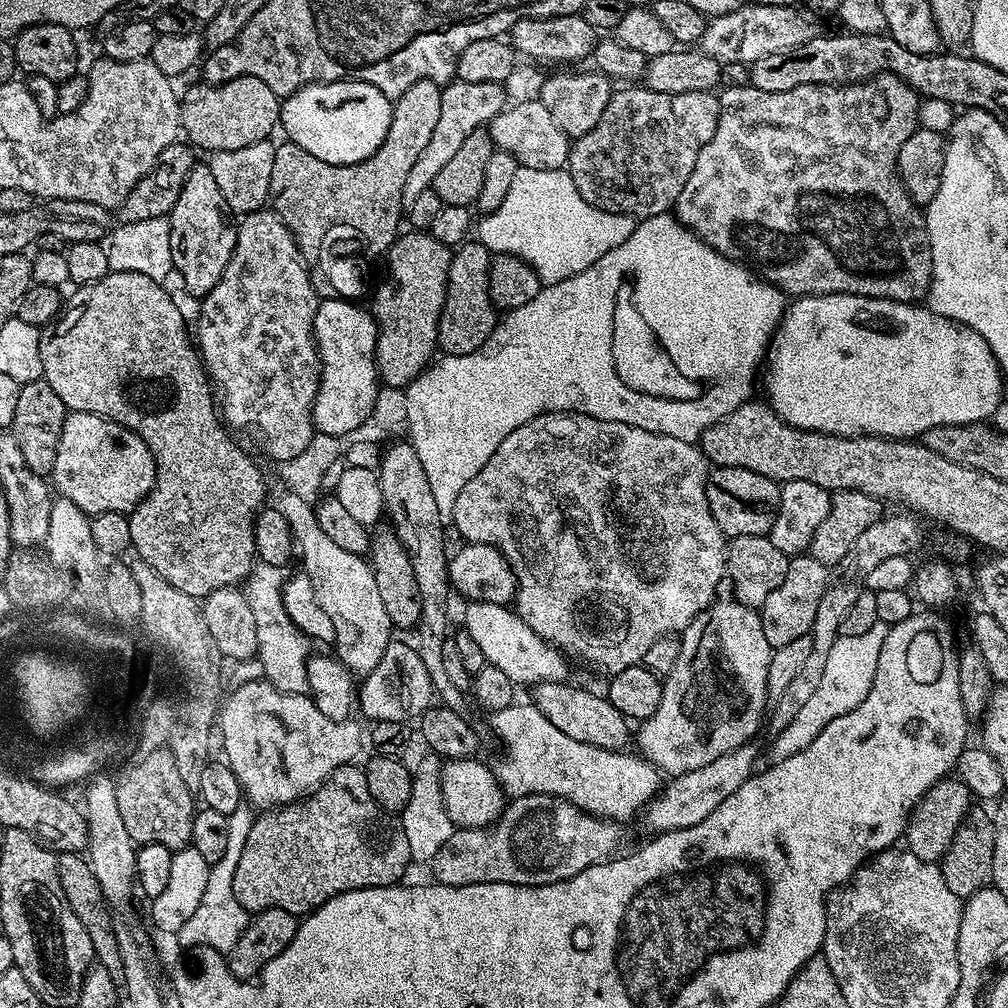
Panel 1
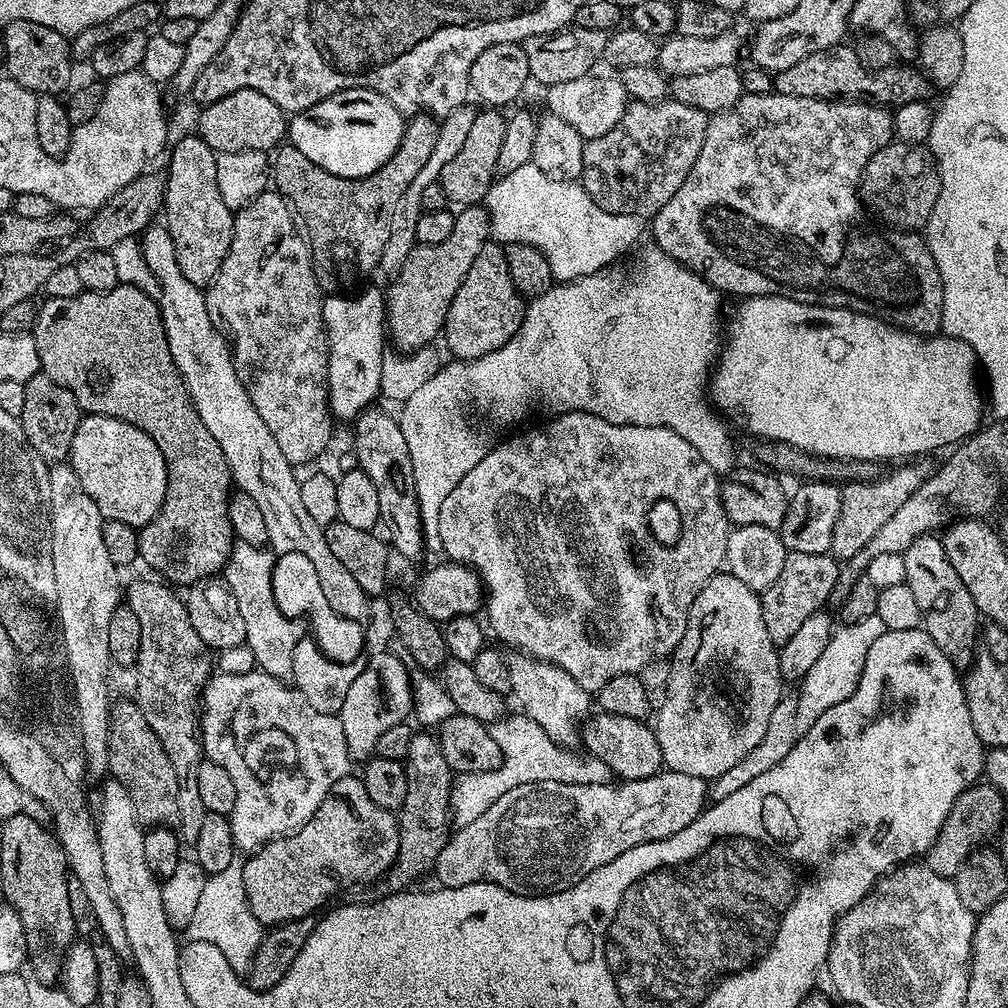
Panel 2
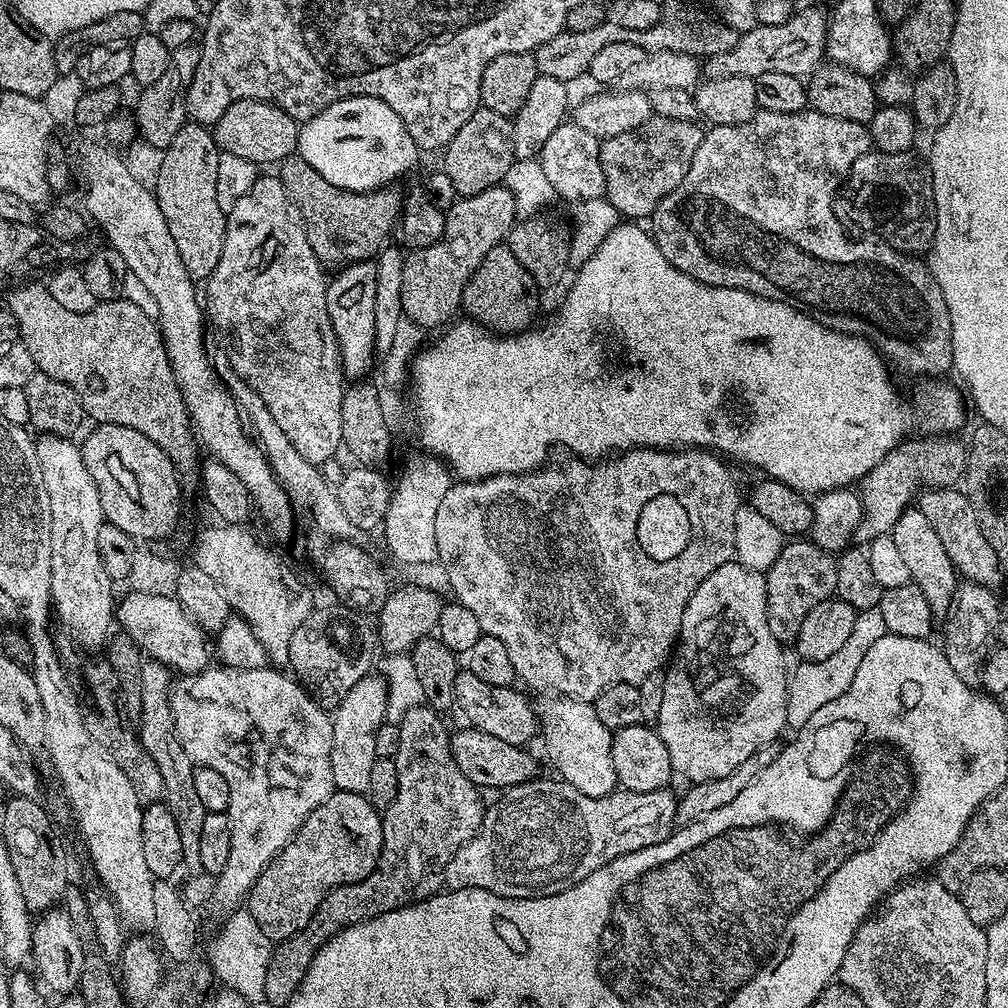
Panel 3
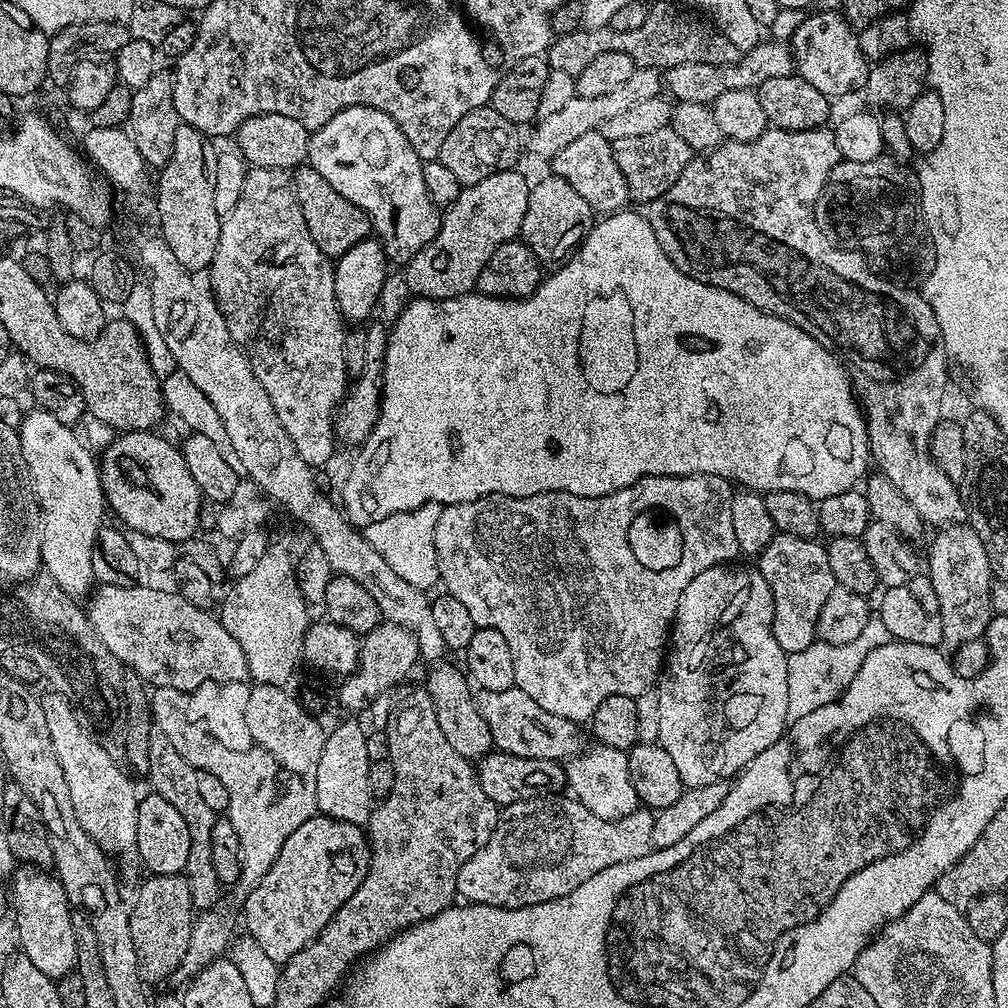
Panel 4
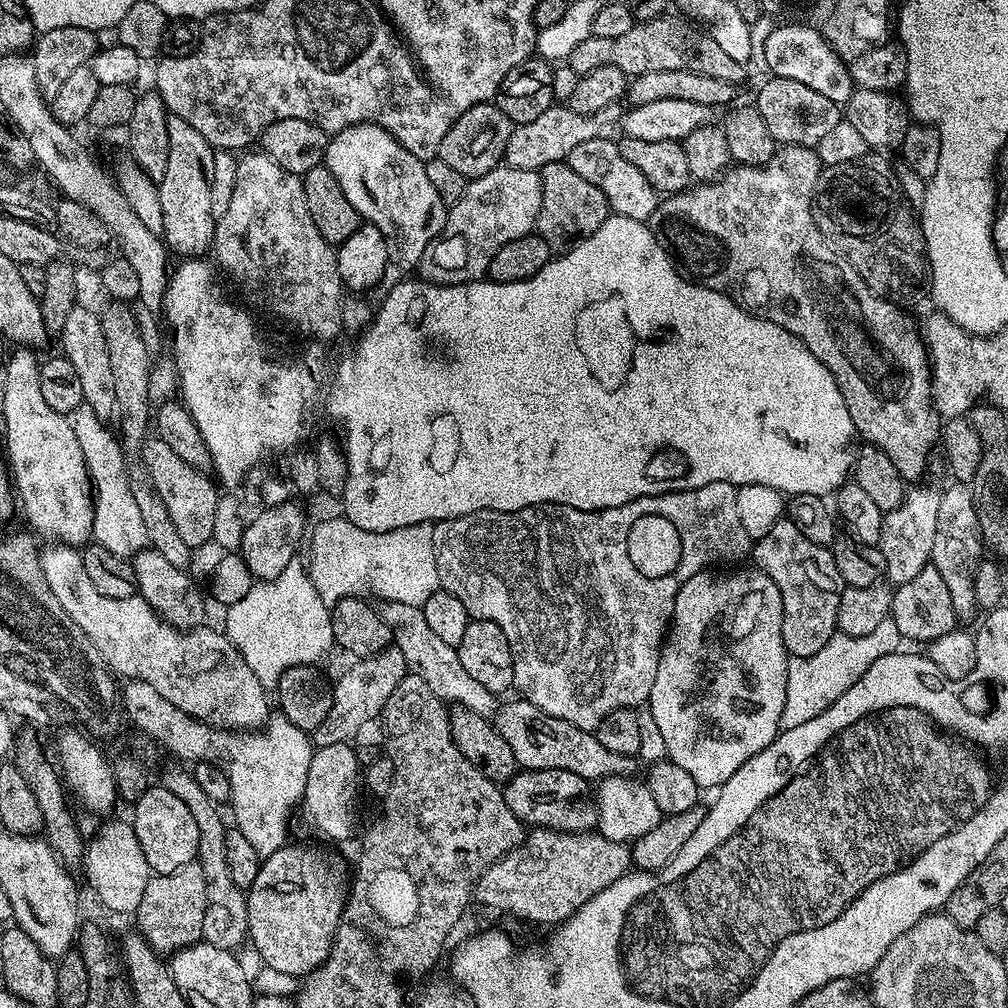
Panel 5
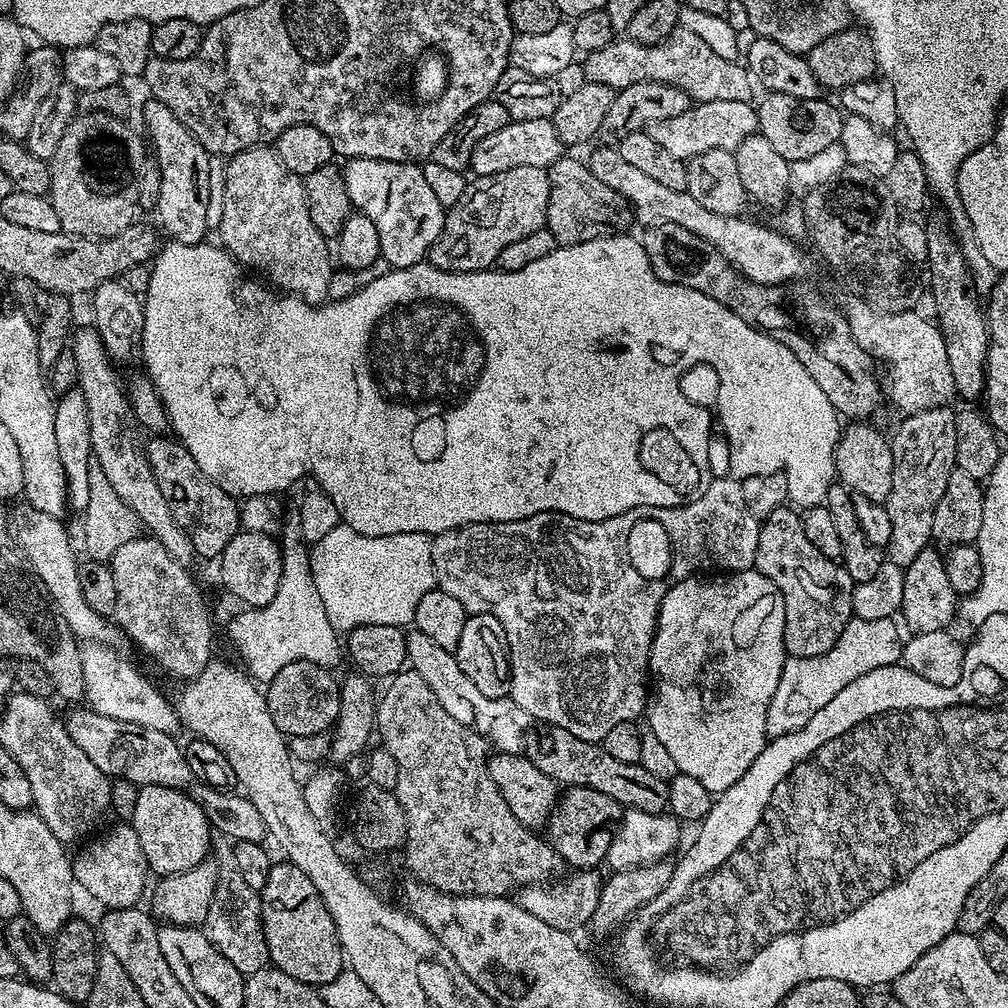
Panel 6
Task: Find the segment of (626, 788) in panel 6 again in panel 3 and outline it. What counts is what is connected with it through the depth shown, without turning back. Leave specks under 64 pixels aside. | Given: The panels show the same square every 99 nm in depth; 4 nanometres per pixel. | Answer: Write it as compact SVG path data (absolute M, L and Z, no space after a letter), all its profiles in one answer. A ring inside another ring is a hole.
M462 670L456 675L454 692L455 707L465 716L467 723L486 734L494 734L494 738L502 738L502 742L527 745L527 740L537 739L538 712L522 693L519 687L490 686L490 682L482 682L473 672Z

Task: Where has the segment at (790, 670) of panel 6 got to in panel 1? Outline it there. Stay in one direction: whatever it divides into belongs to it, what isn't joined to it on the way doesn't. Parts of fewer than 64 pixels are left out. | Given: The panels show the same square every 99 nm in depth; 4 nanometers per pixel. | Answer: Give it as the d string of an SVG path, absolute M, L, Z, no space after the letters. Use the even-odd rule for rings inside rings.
M881 620L874 622L870 630L853 636L840 636L830 649L830 655L826 657L826 671L822 673L822 683L810 699L802 705L802 710L786 730L775 733L772 744L773 761L785 760L810 746L814 738L826 726L826 722L834 722L834 718L842 718L842 714L850 714L854 706L858 706L870 694L870 686L874 682L874 674L878 670L878 654L882 654L882 642L886 642L886 634L889 625Z

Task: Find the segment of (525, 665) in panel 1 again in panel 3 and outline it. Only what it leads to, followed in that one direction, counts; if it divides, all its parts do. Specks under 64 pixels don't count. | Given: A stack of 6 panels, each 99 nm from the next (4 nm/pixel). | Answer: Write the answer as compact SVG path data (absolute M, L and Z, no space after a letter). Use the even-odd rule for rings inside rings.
M555 694L541 700L544 701L538 704L538 724L542 729L542 740L544 736L544 748L556 767L555 775L590 798L602 798L617 791L612 753L614 732L598 720L594 704Z

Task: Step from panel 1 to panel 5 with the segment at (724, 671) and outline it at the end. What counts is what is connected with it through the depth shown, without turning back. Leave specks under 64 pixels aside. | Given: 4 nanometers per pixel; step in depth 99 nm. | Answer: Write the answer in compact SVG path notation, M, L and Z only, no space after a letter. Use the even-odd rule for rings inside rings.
M705 570L694 574L690 582L678 590L678 598L674 602L672 611L672 623L665 635L664 646L660 649L658 658L658 675L654 678L654 686L648 695L647 708L654 714L654 722L658 730L662 733L662 739L666 741L667 759L672 760L702 790L719 789L721 784L725 784L754 754L766 750L770 742L774 742L781 731L780 718L782 716L782 706L786 706L786 670L788 669L789 655L784 649L782 642L782 594L778 594L778 586L770 582L770 578L765 572L751 570L752 572L728 572L732 570Z

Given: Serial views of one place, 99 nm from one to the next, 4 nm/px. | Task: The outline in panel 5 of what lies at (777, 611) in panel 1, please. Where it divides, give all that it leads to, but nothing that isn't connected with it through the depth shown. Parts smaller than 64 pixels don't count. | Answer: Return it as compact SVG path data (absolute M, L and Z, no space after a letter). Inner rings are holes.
M787 518L774 522L774 527L755 541L750 553L755 567L765 572L782 594L782 642L789 657L818 654L838 631L838 602L846 585L840 579L831 547L810 542L798 526Z

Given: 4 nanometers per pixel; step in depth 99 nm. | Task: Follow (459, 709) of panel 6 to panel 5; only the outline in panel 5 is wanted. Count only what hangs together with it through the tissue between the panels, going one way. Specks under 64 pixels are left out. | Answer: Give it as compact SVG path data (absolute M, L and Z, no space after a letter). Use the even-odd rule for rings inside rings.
M390 600L381 603L378 611L384 624L390 626L392 644L400 651L402 658L406 658L409 673L422 678L422 682L426 682L426 686L434 690L439 700L443 700L448 706L464 708L476 716L488 718L495 713L498 707L497 697L490 690L486 690L486 686L474 682L470 674L466 674L455 647L442 642L442 638L438 638L438 634L434 634L434 629L426 622L423 607L415 608Z

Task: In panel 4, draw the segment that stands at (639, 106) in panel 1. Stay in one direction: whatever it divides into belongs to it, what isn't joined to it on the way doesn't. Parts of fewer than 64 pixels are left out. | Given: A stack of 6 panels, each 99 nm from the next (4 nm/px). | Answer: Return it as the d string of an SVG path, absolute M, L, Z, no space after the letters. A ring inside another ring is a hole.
M666 127L654 130L654 134L642 134L638 138L618 138L612 141L614 162L618 162L618 170L622 170L622 178L626 178L629 197L633 201L641 200L641 205L648 205L654 198L666 194L674 182L686 170L686 166L694 158L690 146L686 141L678 138L673 128Z

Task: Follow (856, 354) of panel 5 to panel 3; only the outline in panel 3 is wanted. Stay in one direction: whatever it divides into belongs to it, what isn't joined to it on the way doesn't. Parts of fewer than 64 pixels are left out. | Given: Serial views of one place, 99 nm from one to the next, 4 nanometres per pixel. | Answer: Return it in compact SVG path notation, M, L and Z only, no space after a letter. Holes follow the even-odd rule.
M757 110L750 122L742 122L734 126L711 125L705 131L698 150L694 153L694 162L690 162L690 170L686 170L686 178L658 202L650 217L650 235L656 244L666 254L666 258L675 265L682 274L690 274L698 282L719 288L733 288L746 290L750 294L765 296L771 300L781 300L787 304L795 304L811 315L823 320L826 328L833 328L835 332L859 334L864 338L871 338L870 343L889 365L901 368L908 376L928 376L924 378L940 378L944 371L952 368L952 327L950 314L946 310L946 298L942 298L942 290L938 282L932 277L932 269L923 259L907 252L900 252L897 248L871 248L868 244L856 244L848 248L848 236L840 219L836 217L834 201L837 191L847 176L850 166L865 152L869 151L870 137L867 127L861 121L834 118L830 114L805 110L802 112L765 112ZM959 487L921 491L918 496L918 507L922 514L926 514L930 526L934 526L942 546L946 546L946 554L950 554L952 567L965 581L985 586L996 586L996 583L1001 583L998 554L994 554L990 542L986 542L986 534L982 534L982 526L978 518L974 518L974 506L970 506Z

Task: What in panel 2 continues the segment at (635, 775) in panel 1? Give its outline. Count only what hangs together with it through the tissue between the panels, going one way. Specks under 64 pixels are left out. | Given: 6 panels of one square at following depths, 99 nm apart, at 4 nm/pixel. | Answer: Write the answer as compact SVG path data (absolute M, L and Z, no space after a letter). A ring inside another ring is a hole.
M523 714L505 715L503 718L494 721L490 726L490 731L494 742L498 742L498 750L502 750L502 760L500 765L489 772L457 772L452 781L452 793L450 794L450 810L452 811L452 824L456 828L470 826L474 818L486 814L502 794L514 790L514 786L526 786L530 782L566 782L567 784L607 784L613 779L612 771L596 756L581 754L575 756L575 751L569 750L562 744L556 744L538 722Z

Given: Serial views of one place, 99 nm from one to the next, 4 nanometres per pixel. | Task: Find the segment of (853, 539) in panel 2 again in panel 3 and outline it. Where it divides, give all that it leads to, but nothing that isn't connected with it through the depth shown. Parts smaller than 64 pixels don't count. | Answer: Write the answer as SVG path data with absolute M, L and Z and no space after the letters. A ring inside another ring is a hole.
M928 434L925 440L905 439L897 444L874 470L870 470L858 482L858 491L864 517L858 522L854 540L857 545L867 546L874 538L887 536L894 522L917 499L921 489L954 488L964 479L964 467L968 461L968 448L956 441L952 434Z

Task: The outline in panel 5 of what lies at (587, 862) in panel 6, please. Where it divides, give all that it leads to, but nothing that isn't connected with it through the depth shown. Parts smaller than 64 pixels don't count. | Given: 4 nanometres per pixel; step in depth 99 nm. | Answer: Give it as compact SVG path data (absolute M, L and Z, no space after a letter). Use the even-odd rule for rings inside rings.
M520 770L502 788L506 806L528 826L555 828L558 832L590 832L597 827L596 797L589 781L570 770Z

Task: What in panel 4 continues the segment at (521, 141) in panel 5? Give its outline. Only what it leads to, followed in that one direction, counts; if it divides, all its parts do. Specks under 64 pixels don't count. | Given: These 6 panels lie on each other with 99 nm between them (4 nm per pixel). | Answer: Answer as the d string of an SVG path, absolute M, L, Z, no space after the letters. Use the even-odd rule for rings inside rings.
M637 68L634 74L622 86L615 90L609 90L607 94L598 94L598 98L582 98L575 96L566 102L566 106L559 108L555 114L543 116L535 121L532 133L527 133L526 148L536 156L545 156L551 158L558 154L558 150L574 142L574 138L582 138L582 134L594 132L599 129L610 118L616 118L626 110L635 108L637 104L646 102L646 98L654 98L661 95L662 76L655 68Z

